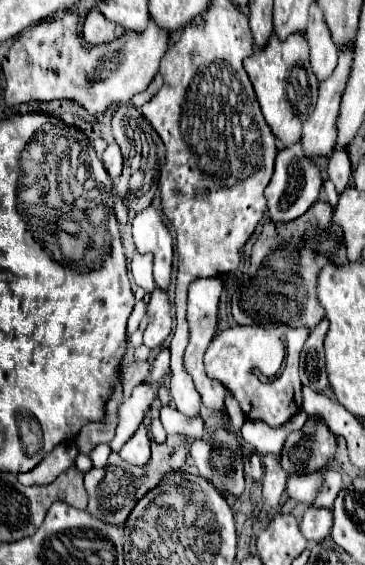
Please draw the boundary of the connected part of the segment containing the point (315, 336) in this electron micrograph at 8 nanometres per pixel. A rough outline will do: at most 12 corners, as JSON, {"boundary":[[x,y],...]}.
{"boundary":[[322,319],[300,353],[300,381],[314,391],[328,387]]}

